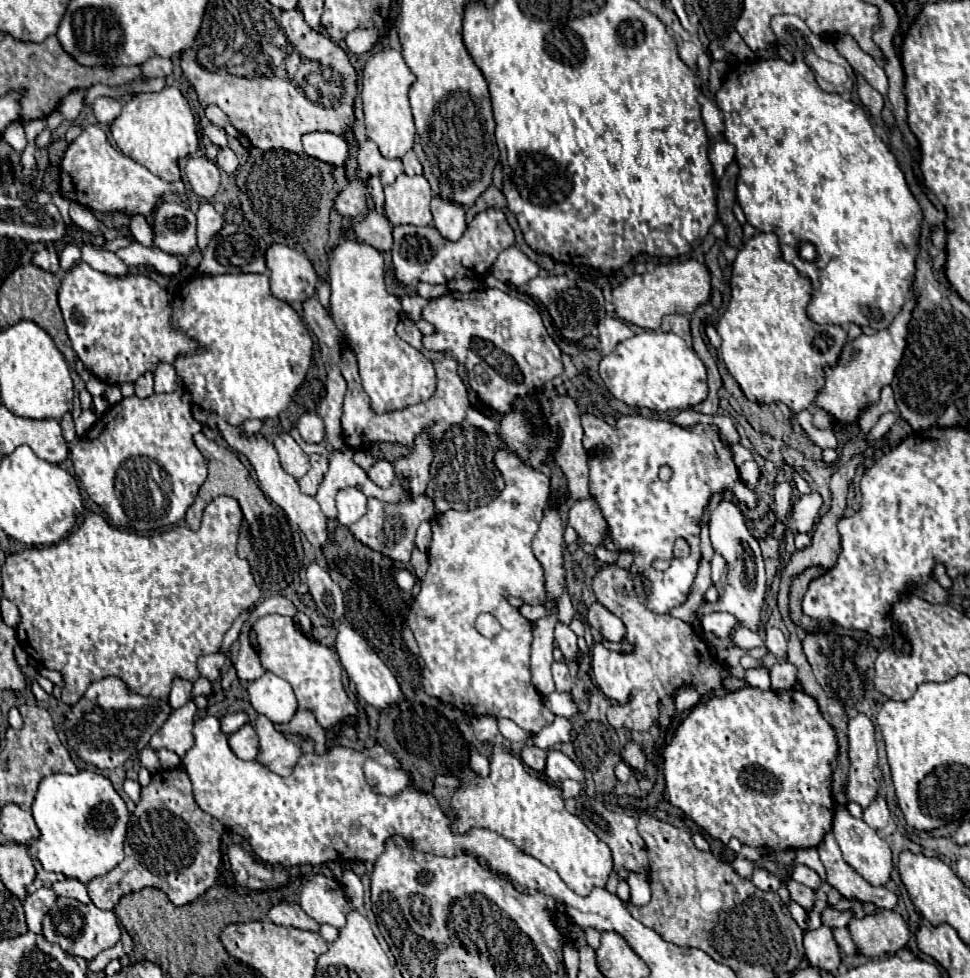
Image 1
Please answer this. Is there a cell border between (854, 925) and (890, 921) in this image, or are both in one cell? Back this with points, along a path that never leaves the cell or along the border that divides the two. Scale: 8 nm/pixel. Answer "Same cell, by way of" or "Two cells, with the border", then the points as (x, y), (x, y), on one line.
Same cell, by way of (874, 927)

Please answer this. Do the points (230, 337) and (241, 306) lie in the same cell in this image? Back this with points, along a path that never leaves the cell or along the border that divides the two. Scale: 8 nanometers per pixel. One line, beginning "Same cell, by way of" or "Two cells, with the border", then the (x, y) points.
Same cell, by way of (233, 320)

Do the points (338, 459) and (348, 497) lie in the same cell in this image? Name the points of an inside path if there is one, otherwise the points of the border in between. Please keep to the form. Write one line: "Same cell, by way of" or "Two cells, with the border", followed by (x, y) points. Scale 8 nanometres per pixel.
Two cells, with the border (336, 519), (338, 516), (336, 495), (343, 488), (358, 487), (366, 496)

